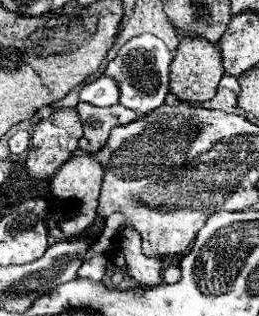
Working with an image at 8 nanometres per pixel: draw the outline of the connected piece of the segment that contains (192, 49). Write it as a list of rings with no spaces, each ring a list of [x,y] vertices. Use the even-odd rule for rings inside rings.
[[[186,38],[180,42],[174,62],[170,66],[170,92],[178,98],[178,102],[202,104],[214,98],[222,74],[224,74],[224,68],[222,68],[222,56],[218,46],[206,42],[204,38],[192,38],[192,40]]]

